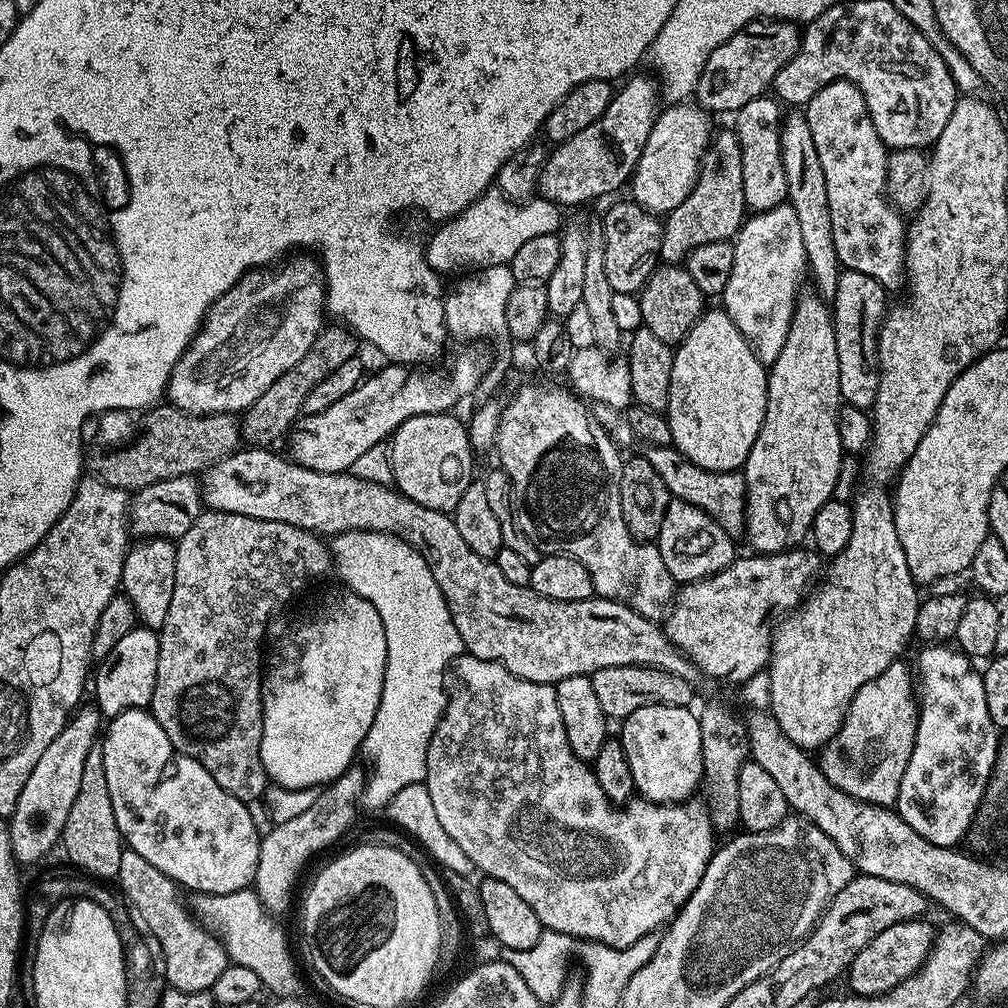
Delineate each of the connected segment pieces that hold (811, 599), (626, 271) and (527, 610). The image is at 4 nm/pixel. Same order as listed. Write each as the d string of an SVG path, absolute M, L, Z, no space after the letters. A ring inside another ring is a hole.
M868 488L859 496L860 493L852 504L854 531L850 542L846 542L846 550L831 557L832 565L829 568L827 565L818 587L799 608L780 621L772 637L772 658L766 669L766 700L772 703L770 711L786 738L805 750L816 750L828 743L842 726L844 712L856 691L878 678L886 666L897 663L916 631L922 596L916 593L918 585L910 574L910 566L906 566L902 542L898 542L893 501L880 488Z
M625 198L616 204L604 216L604 265L606 279L610 281L613 292L639 293L648 281L649 269L639 268L647 256L655 257L660 250L660 239L664 233L664 225L659 215L648 212L631 199Z
M244 446L217 464L211 464L202 476L203 503L213 512L233 512L259 520L286 522L324 538L338 536L341 532L385 532L406 541L424 555L426 566L430 566L430 574L434 574L434 582L438 582L446 598L450 618L454 618L454 626L458 626L458 634L467 655L498 662L506 666L510 674L526 678L526 682L553 686L571 676L591 676L606 666L631 664L666 670L689 682L695 681L695 676L698 676L696 665L668 641L667 631L657 621L639 616L625 604L599 598L562 602L540 596L531 587L514 586L514 582L509 582L502 570L498 570L495 560L478 558L478 554L466 546L449 513L430 510L430 506L418 506L418 502L406 498L395 487L363 480L360 476L352 475L351 471L310 470L291 459L283 460L272 451L276 450Z

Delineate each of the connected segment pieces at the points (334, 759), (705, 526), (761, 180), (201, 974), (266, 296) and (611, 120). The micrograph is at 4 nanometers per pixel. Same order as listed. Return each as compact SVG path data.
M341 590L336 592L321 608L312 608L301 614L297 620L288 620L285 624L273 623L270 628L270 639L266 644L266 659L262 664L262 766L266 770L269 781L278 788L314 788L327 786L336 780L343 772L353 767L352 760L361 751L366 734L374 722L374 714L378 714L378 706L382 698L382 686L386 674L386 630L382 630L382 618L378 618L378 610L366 598L357 592Z
M672 499L668 504L666 518L662 518L658 550L673 580L677 582L705 580L708 576L727 568L738 556L738 551L736 552L732 544L735 544L733 537L729 536L726 530L722 530L722 526L718 526L718 522L714 522L714 518L710 518L702 509L681 500Z
M765 94L746 102L734 113L734 131L742 150L742 194L744 206L749 213L765 212L774 206L785 203L786 170L782 168L782 142L780 126L782 123L781 101Z
M125 850L122 854L115 879L120 883L119 891L135 919L146 932L148 927L149 937L152 935L156 939L155 947L162 957L165 981L171 987L187 992L211 990L214 982L218 982L218 974L228 968L230 961L223 942L196 919L186 900L180 897L182 892L176 881L162 874L158 866L150 866L142 854L131 850Z
M296 254L291 258L285 259L283 263L273 267L271 270L253 270L247 272L236 285L230 290L226 290L226 294L222 294L222 298L218 298L212 303L211 308L208 309L208 315L204 317L203 324L201 324L200 329L196 332L196 336L188 343L188 349L184 351L182 358L178 358L178 362L172 368L172 373L168 379L168 387L166 389L167 403L171 404L174 408L181 408L183 412L189 412L195 416L209 416L215 412L226 412L229 414L243 413L245 408L249 408L254 401L262 398L262 394L266 394L266 390L277 378L282 378L282 374L286 374L286 370L290 370L290 366L297 364L301 360L302 354L306 354L312 349L314 338L318 338L318 334L321 328L325 327L325 324L324 274L321 265L311 255Z
M629 75L619 85L621 88L613 95L606 114L602 114L598 122L590 122L586 130L574 134L574 138L559 141L549 151L538 185L543 199L565 209L572 208L575 204L588 204L599 196L608 196L631 181L632 172L658 115L657 81L653 77L651 80L648 76L636 75Z

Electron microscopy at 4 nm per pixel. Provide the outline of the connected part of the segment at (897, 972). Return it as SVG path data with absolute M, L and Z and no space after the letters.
M917 918L898 922L882 930L878 938L862 946L846 973L846 981L848 980L849 986L852 987L849 989L857 996L881 996L894 990L894 986L906 982L906 978L915 976L926 962L932 943L936 941L937 929L931 928L926 921L927 919Z

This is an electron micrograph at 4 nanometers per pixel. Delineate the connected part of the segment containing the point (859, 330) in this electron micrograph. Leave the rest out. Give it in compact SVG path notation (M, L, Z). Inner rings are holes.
M858 270L841 271L836 287L836 296L830 302L832 325L834 326L834 342L838 346L838 382L840 383L840 399L844 404L855 408L871 409L878 394L880 385L880 365L876 359L880 325L884 323L886 315L886 293L870 274L860 274Z

